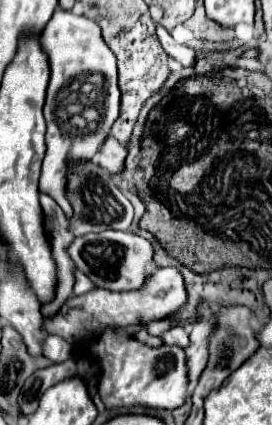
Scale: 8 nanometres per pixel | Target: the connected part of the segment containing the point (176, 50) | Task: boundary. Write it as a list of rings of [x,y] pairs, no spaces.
[[[158,27],[156,33],[158,33],[158,39],[160,39],[160,43],[162,43],[162,49],[164,49],[170,57],[174,57],[174,59],[176,59],[178,63],[182,63],[184,67],[194,67],[194,65],[196,65],[196,53],[194,53],[194,49],[190,49],[190,47],[186,47],[186,45],[178,45],[164,27]]]

